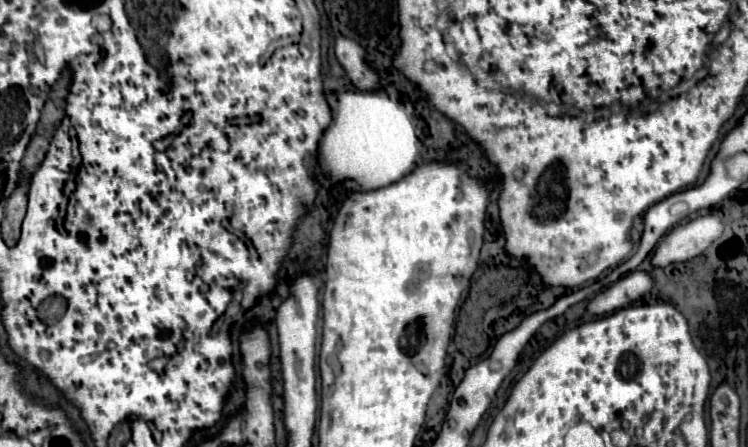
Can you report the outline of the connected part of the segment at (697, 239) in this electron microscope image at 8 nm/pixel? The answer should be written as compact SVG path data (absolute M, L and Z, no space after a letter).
M714 214L698 216L688 224L676 226L656 248L652 256L654 268L666 268L700 256L722 234L722 222Z

